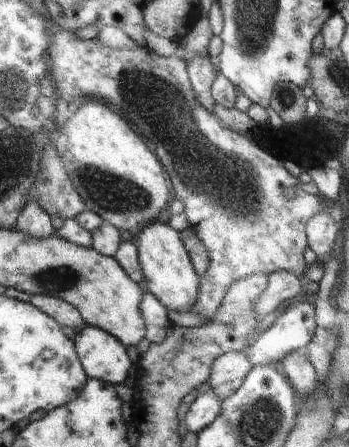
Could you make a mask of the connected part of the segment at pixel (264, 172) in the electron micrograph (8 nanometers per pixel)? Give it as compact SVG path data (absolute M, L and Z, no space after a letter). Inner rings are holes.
M50 18L50 21L54 24L54 33L52 36L52 47L49 47L50 62L53 63L53 72L51 78L55 82L55 97L63 97L68 103L71 103L75 96L87 96L88 98L97 98L107 102L109 105L119 106L118 111L122 114L122 117L130 124L131 128L141 136L145 142L147 142L154 154L158 158L158 161L163 166L163 171L167 174L167 180L169 181L170 188L173 192L172 196L183 203L185 216L189 221L189 228L195 233L195 236L201 240L203 246L207 249L210 263L207 272L199 277L199 300L197 304L193 304L191 308L195 314L201 314L201 316L211 316L213 312L221 306L223 298L228 288L233 283L240 281L243 277L253 273L271 274L277 271L287 271L295 276L301 276L307 270L303 254L308 249L308 240L306 237L306 224L313 216L325 210L326 204L323 202L319 195L313 195L307 193L300 186L300 182L296 176L296 170L287 163L284 163L271 155L265 149L260 147L252 135L241 134L230 129L229 126L225 126L218 117L206 109L195 96L193 89L190 85L188 72L186 69L186 61L181 60L176 54L170 57L158 56L155 51L152 51L148 47L135 47L131 49L110 49L109 47L99 45L96 40L91 41L76 41L74 39L73 31L65 31L59 28L55 20ZM293 186L297 190L297 197L294 200L287 200L282 197L282 189Z

